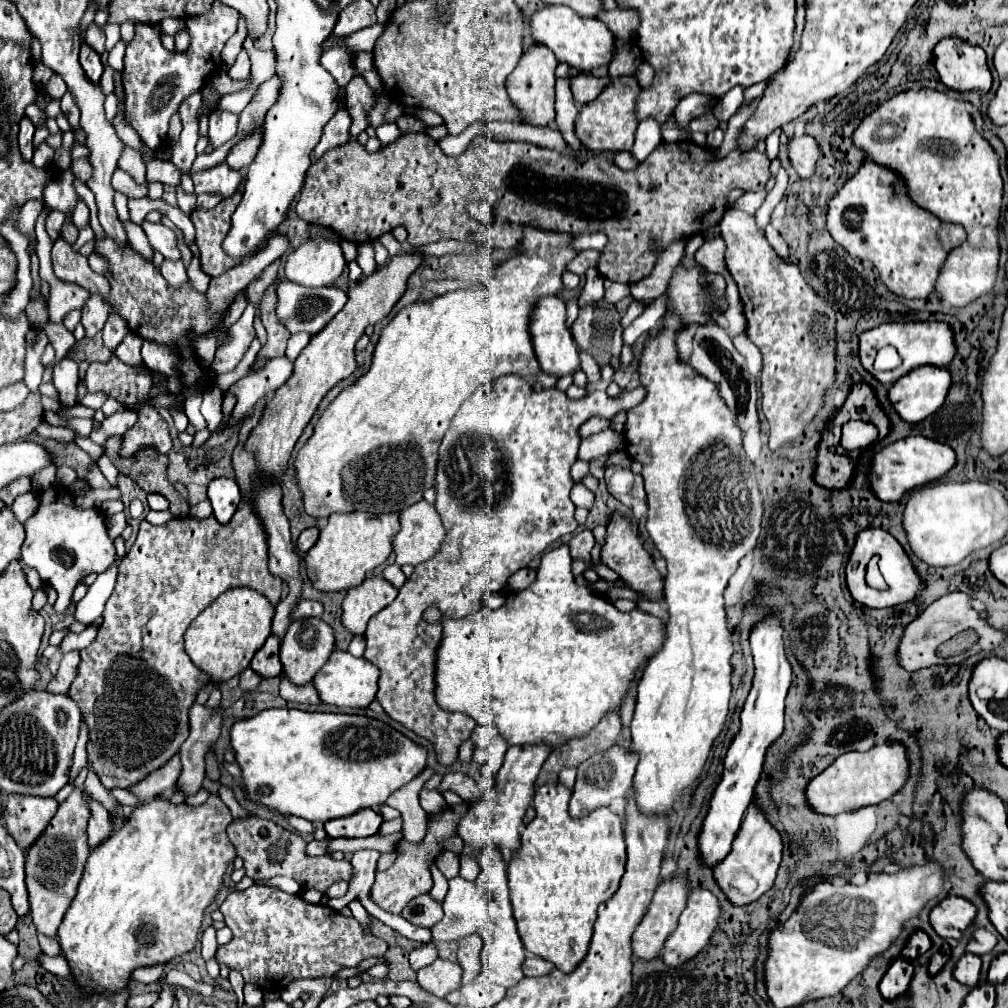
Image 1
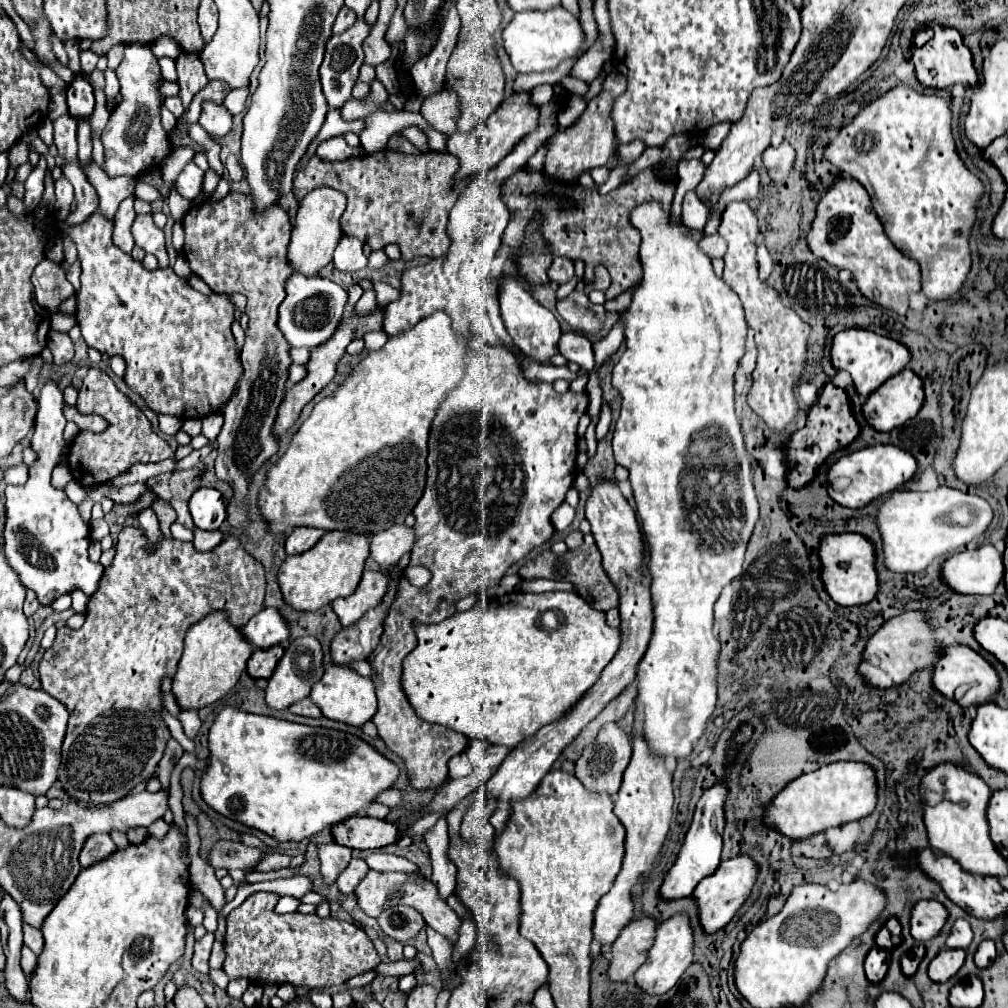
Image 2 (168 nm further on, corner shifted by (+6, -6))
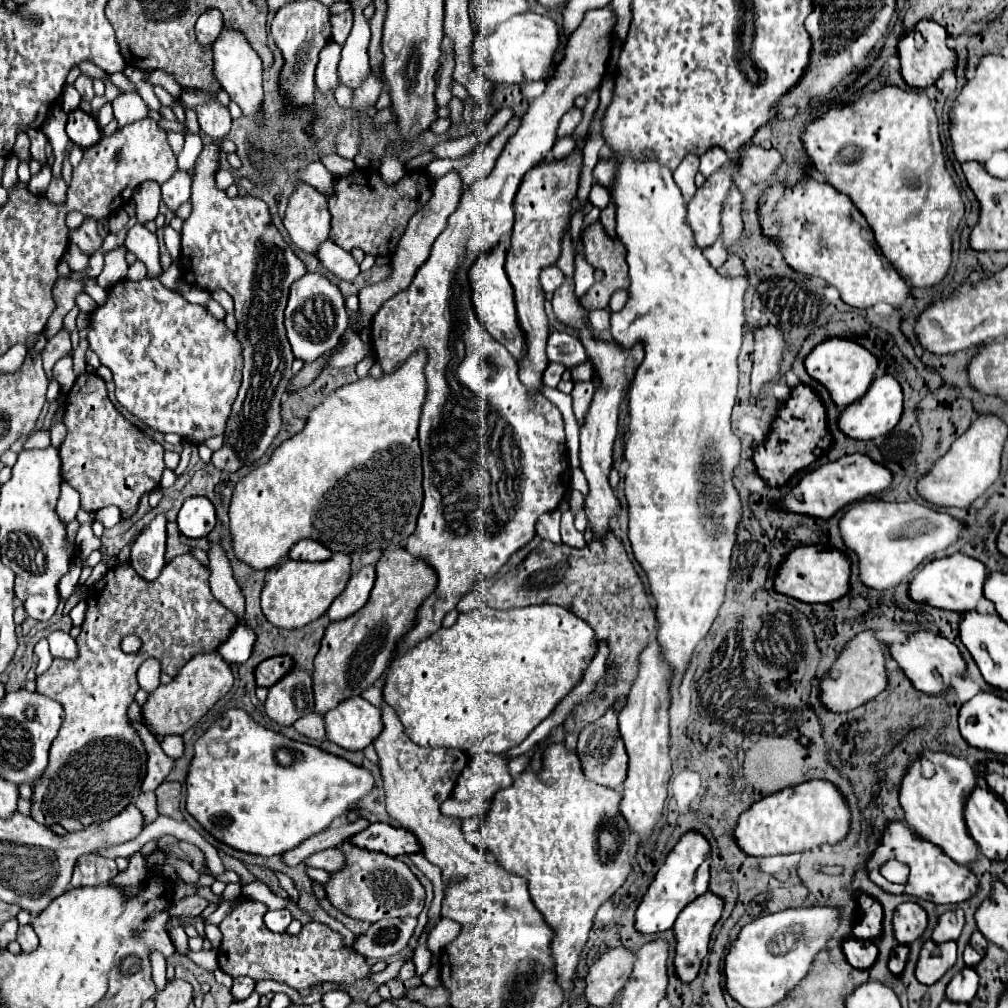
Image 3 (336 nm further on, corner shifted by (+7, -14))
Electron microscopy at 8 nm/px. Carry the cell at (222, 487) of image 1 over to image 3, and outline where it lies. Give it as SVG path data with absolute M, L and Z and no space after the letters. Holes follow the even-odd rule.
M192 496L182 504L176 524L186 538L204 538L216 524L216 510L206 498Z

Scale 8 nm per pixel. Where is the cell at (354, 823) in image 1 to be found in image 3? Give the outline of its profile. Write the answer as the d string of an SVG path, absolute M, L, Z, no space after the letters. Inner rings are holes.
M384 822L370 824L364 832L352 836L352 842L360 848L384 852L390 856L422 852L422 846L418 846L418 838L414 838L414 834L410 834L410 830L394 828Z

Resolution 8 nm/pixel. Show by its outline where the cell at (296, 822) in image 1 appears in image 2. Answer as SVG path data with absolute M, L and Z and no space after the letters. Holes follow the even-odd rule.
M323 842L317 844L317 852L319 852L319 860L321 860L321 878L325 886L333 886L339 878L339 874L343 872L343 868L349 864L351 860L351 850L343 848L335 842Z

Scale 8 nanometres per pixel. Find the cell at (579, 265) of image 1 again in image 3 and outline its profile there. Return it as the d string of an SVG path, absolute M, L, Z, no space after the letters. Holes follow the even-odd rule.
M548 266L540 274L540 284L544 292L554 292L562 284L562 280L564 280L564 274L562 270L558 270L558 266Z

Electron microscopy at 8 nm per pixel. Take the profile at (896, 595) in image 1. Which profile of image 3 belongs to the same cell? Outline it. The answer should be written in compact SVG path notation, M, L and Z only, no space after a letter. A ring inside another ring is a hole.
M798 546L784 556L774 576L774 590L778 594L796 598L808 604L826 604L834 602L848 594L848 578L850 578L850 560L828 546Z

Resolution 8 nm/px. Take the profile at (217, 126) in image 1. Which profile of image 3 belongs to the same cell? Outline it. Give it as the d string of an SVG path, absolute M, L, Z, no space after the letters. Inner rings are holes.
M210 100L210 102L206 102L206 104L196 106L194 110L196 110L196 116L198 116L200 130L202 130L206 136L210 136L212 140L220 140L220 138L224 138L224 136L230 132L232 118L230 118L228 108L222 106L220 102Z

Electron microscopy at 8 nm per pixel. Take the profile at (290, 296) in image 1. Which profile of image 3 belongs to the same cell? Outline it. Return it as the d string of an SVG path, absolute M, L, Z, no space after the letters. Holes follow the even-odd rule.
M306 272L290 288L284 326L294 356L304 362L312 362L314 358L322 356L326 350L334 348L336 342L340 342L344 330L348 328L348 310L344 306L344 296L340 288L318 272Z

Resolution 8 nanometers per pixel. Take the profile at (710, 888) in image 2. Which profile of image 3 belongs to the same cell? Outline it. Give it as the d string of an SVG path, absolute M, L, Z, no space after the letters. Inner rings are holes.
M706 892L702 894L702 898L696 898L694 902L690 902L690 906L686 906L678 920L674 922L674 938L676 938L676 956L674 956L674 972L678 976L680 982L692 982L698 974L698 968L700 968L700 962L704 960L706 952L708 952L708 940L710 940L710 932L714 928L714 924L718 922L720 914L722 914L722 908L724 908L724 902Z

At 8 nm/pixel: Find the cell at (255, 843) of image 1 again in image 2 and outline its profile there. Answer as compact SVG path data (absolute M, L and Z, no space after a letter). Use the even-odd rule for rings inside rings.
M219 840L209 854L209 864L213 868L253 872L263 858L265 858L265 852L259 848L249 848L241 842Z

